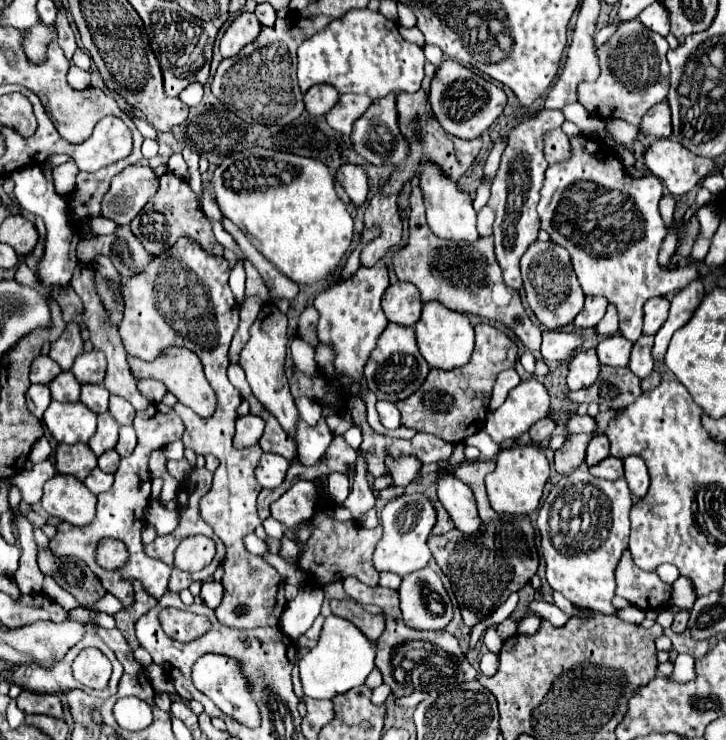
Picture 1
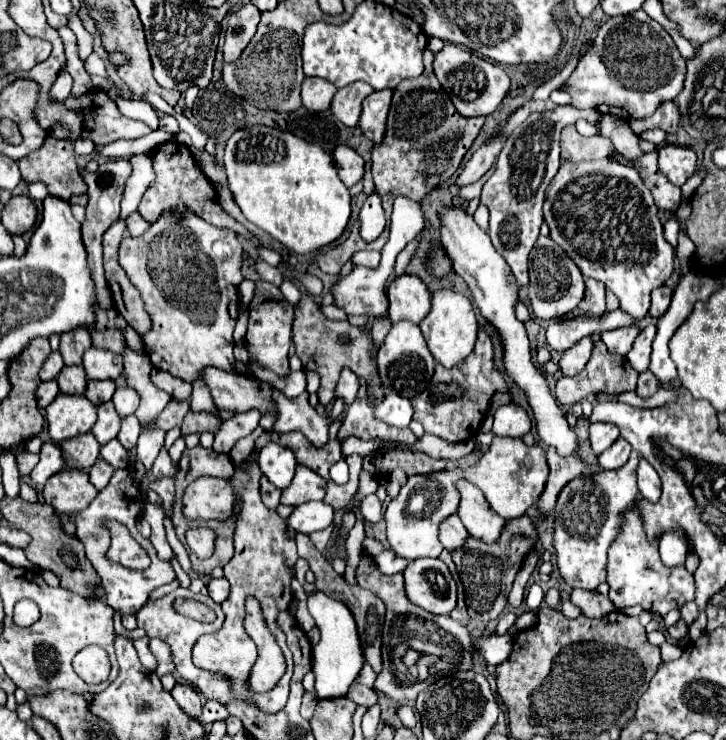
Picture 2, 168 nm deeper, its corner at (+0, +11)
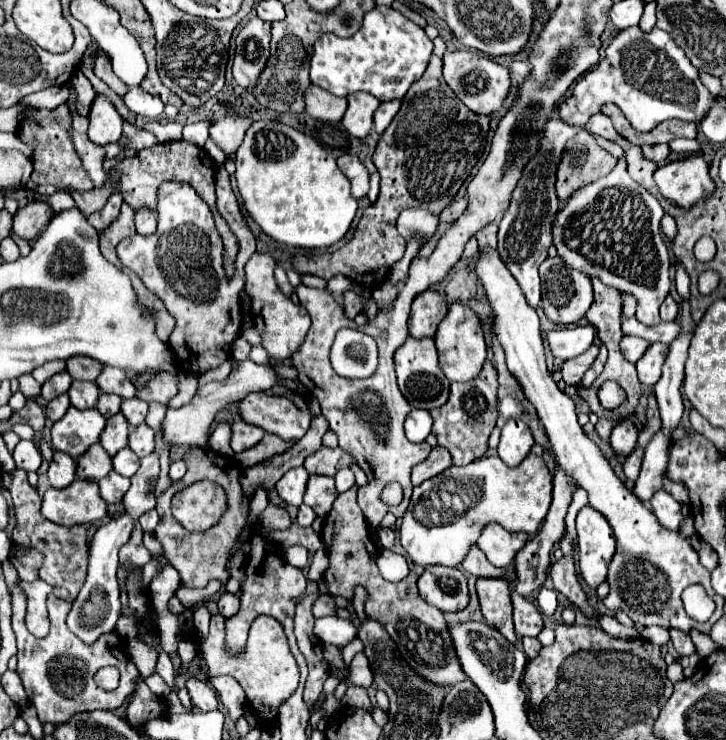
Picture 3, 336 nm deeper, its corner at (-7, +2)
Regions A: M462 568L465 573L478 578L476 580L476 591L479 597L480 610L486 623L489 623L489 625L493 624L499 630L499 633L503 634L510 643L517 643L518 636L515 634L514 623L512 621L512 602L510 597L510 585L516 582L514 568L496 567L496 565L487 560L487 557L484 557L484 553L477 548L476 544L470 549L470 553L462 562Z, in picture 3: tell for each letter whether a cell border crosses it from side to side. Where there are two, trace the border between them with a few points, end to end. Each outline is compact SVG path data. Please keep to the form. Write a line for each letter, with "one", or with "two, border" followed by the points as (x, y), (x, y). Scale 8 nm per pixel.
A: two, border (509, 568), (507, 574), (503, 577), (478, 578)

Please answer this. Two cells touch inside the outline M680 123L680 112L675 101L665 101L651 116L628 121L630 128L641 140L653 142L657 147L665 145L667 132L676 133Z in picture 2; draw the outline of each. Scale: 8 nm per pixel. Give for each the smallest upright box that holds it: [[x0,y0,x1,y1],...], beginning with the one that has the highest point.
[[628,101,680,135],[639,128,667,147]]

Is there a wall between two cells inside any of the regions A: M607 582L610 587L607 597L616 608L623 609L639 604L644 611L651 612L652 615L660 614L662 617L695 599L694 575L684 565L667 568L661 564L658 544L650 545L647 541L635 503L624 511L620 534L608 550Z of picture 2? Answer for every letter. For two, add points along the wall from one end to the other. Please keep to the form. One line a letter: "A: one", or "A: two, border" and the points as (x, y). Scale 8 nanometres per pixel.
A: one

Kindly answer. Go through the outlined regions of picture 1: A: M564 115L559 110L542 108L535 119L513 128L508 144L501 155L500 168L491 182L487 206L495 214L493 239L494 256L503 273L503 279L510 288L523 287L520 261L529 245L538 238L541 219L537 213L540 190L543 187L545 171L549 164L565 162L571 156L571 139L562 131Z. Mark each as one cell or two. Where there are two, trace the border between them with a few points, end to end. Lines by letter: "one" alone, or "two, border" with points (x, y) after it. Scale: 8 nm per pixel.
A: two, border (560, 128), (553, 128), (543, 137), (544, 157), (549, 163)

